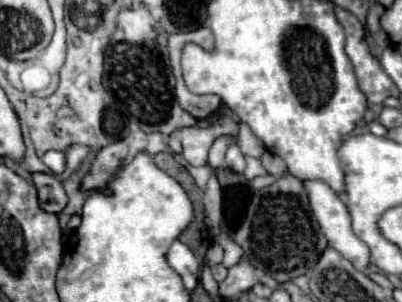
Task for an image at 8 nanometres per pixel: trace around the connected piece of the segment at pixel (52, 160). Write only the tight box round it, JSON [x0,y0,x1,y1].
[41,150,65,174]

